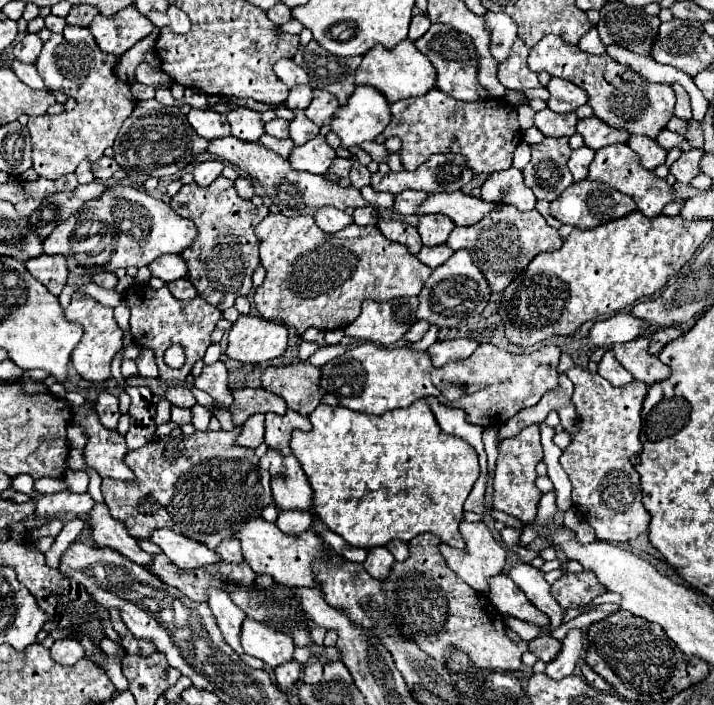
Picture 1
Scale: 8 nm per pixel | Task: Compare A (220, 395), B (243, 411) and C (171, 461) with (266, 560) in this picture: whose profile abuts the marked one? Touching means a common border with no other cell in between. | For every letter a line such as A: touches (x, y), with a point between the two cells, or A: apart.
A: apart
B: apart
C: touches (245, 522)

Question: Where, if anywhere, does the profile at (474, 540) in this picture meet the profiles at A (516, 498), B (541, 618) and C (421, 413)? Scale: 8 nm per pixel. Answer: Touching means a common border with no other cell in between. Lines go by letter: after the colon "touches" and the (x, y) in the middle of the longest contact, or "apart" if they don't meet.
A: apart
B: touches (489, 578)
C: touches (461, 536)

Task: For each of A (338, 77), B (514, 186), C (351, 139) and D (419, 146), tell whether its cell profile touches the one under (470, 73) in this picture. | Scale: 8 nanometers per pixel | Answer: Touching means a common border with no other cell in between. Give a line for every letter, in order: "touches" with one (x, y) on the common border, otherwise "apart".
A: apart
B: apart
C: apart
D: touches (462, 100)

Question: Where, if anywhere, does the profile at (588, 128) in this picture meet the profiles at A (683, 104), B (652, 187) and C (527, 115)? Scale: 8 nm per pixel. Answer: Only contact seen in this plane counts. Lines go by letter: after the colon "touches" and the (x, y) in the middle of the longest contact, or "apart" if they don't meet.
A: apart
B: touches (610, 145)
C: apart

